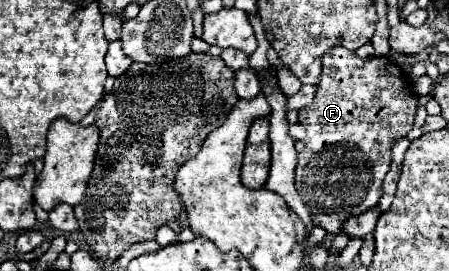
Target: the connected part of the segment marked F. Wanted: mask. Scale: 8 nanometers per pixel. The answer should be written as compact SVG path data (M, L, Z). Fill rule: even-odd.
M334 48L330 50L330 54L326 54L326 58L322 58L322 74L320 74L320 82L316 86L316 96L314 96L314 102L300 108L298 110L298 122L302 126L306 126L306 138L304 140L298 140L296 142L296 158L298 158L298 166L296 166L296 186L298 186L298 192L302 194L302 200L306 202L306 206L310 208L310 214L312 214L312 220L314 224L322 226L328 234L338 234L342 232L344 228L344 222L350 218L350 216L360 216L368 210L372 210L380 196L382 196L382 180L386 176L386 172L390 170L390 150L394 146L394 142L402 136L406 136L410 130L412 130L412 124L414 124L414 118L416 118L416 108L418 108L418 102L416 102L416 94L406 78L406 74L402 72L402 68L394 66L388 58L380 58L380 56L374 56L374 58L358 58L354 52L346 50L346 48Z

